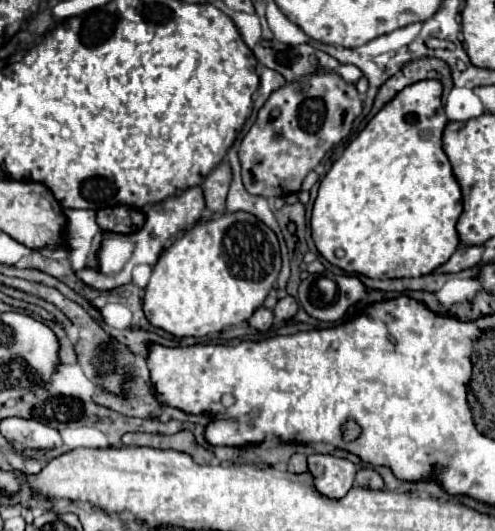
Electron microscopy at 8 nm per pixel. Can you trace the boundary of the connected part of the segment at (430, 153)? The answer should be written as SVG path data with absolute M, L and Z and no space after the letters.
M421 80L421 84L411 84L409 88L403 88L389 104L385 104L385 108L363 128L363 132L359 132L359 136L345 148L345 152L341 154L341 158L337 158L331 166L331 170L327 172L327 176L321 180L319 186L319 194L317 200L313 204L313 212L311 212L311 236L313 242L319 250L319 254L329 260L333 266L343 268L345 272L355 272L355 274L363 274L369 278L419 278L425 274L431 274L435 268L443 266L453 252L459 246L459 234L457 234L457 220L461 216L461 188L453 176L453 168L449 164L449 158L441 146L441 134L445 130L447 124L447 116L441 104L441 82L439 80Z

